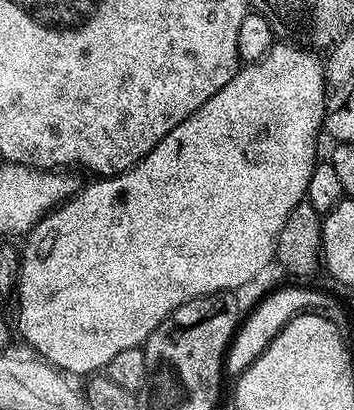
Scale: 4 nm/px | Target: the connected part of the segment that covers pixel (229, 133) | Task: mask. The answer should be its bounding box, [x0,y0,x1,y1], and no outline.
[16,42,328,374]

